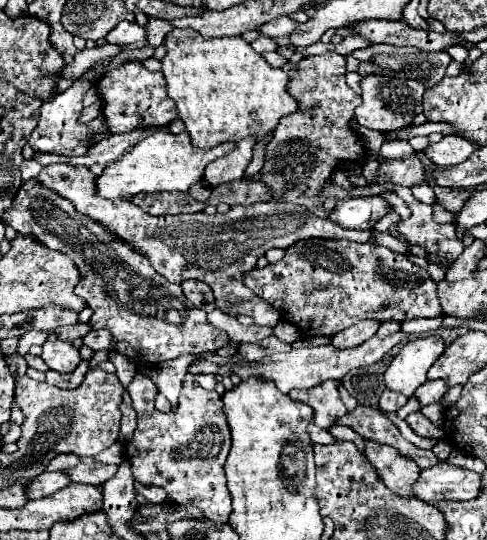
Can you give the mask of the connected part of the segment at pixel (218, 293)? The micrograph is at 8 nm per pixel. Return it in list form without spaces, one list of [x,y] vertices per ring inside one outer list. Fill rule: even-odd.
[[[67,163],[47,165],[37,179],[41,181],[41,185],[69,199],[79,213],[91,217],[93,221],[99,221],[123,241],[137,247],[149,259],[153,269],[167,281],[179,285],[187,279],[203,281],[211,287],[217,309],[231,317],[247,315],[263,327],[275,327],[281,321],[281,315],[273,305],[269,305],[265,299],[257,297],[251,289],[243,285],[243,275],[257,265],[259,257],[263,257],[273,247],[287,249],[301,239],[349,239],[355,243],[371,243],[373,233],[373,229],[345,229],[331,219],[321,219],[313,215],[303,205],[275,201],[237,205],[223,215],[207,215],[201,211],[193,215],[153,217],[129,201],[93,197],[95,175],[87,167],[71,167]]]

